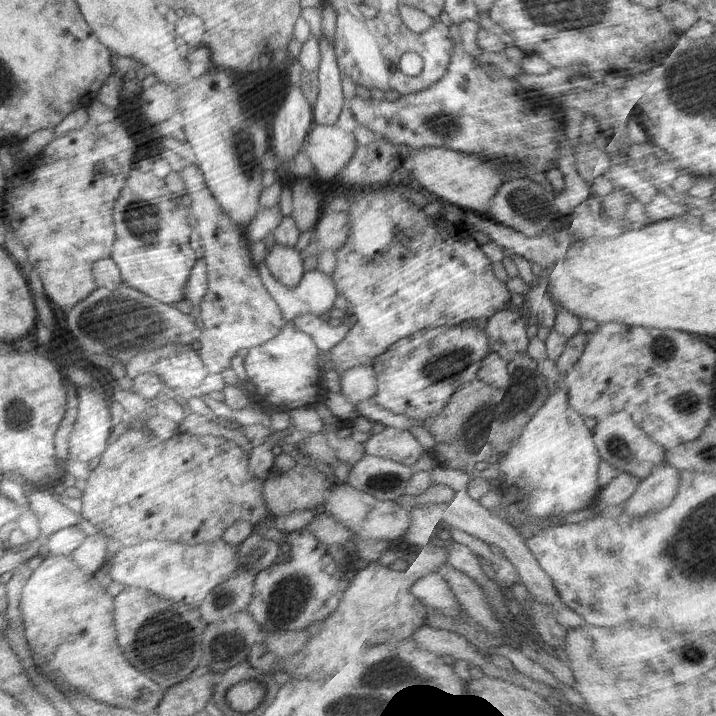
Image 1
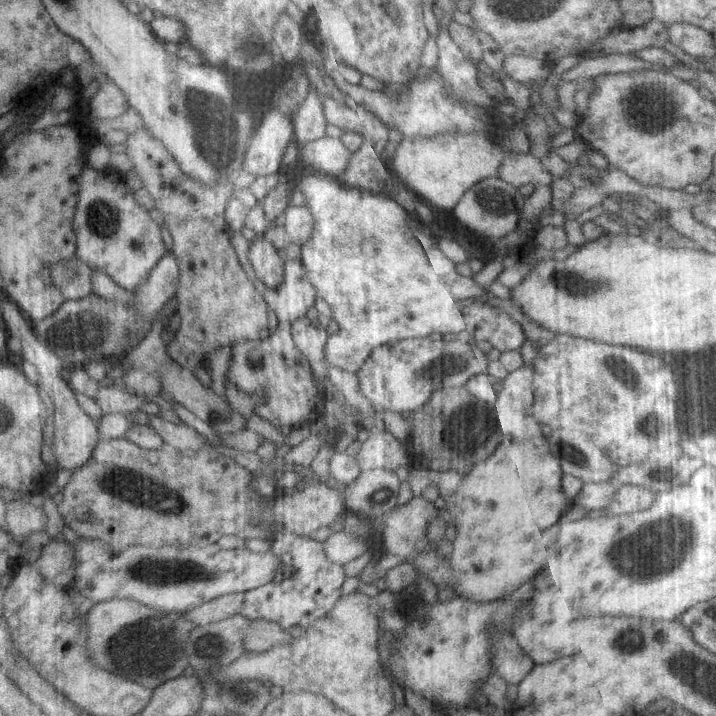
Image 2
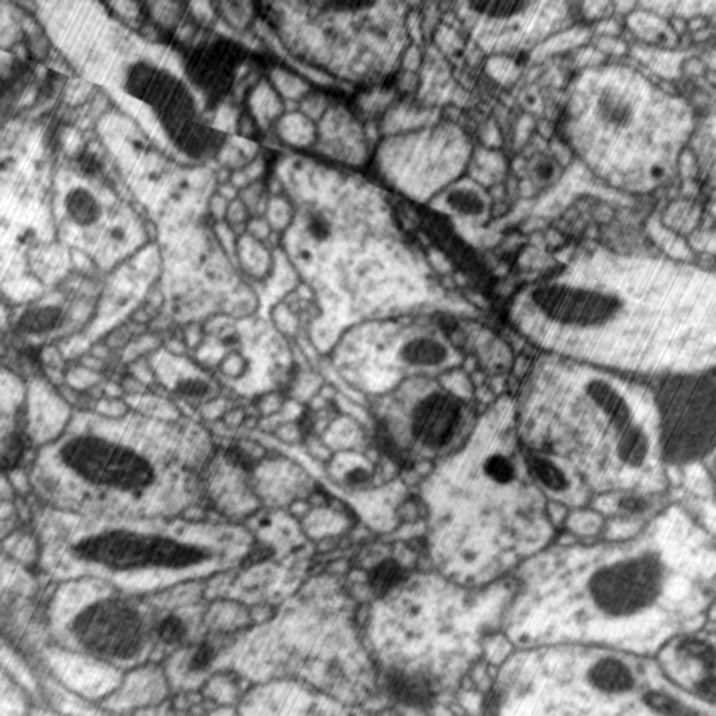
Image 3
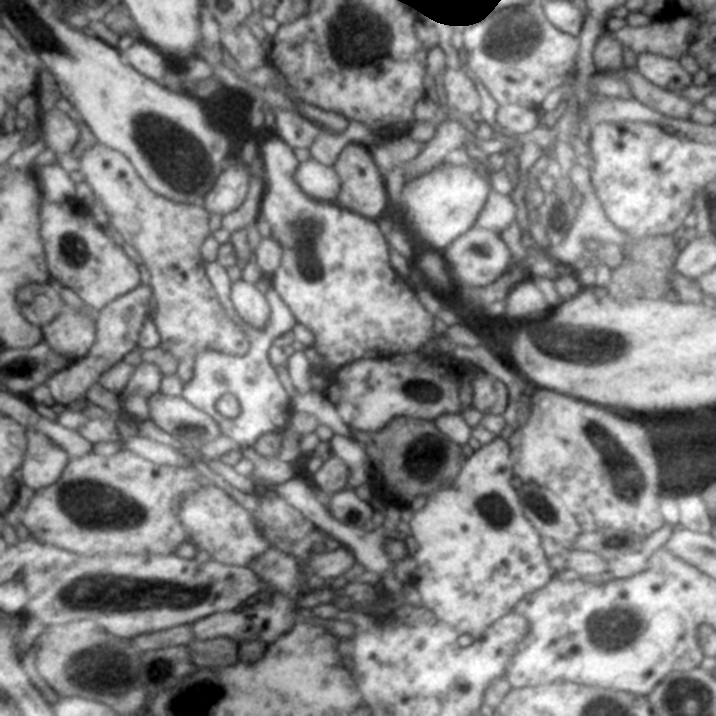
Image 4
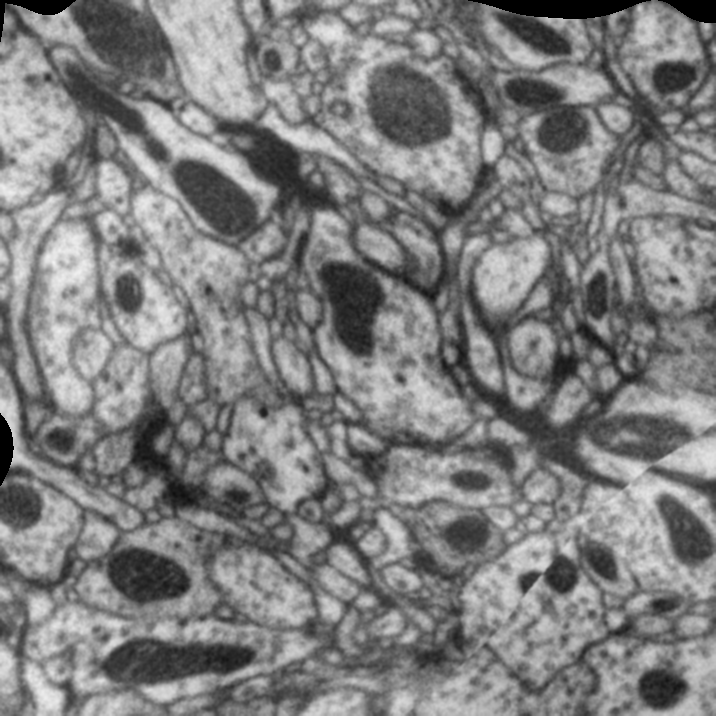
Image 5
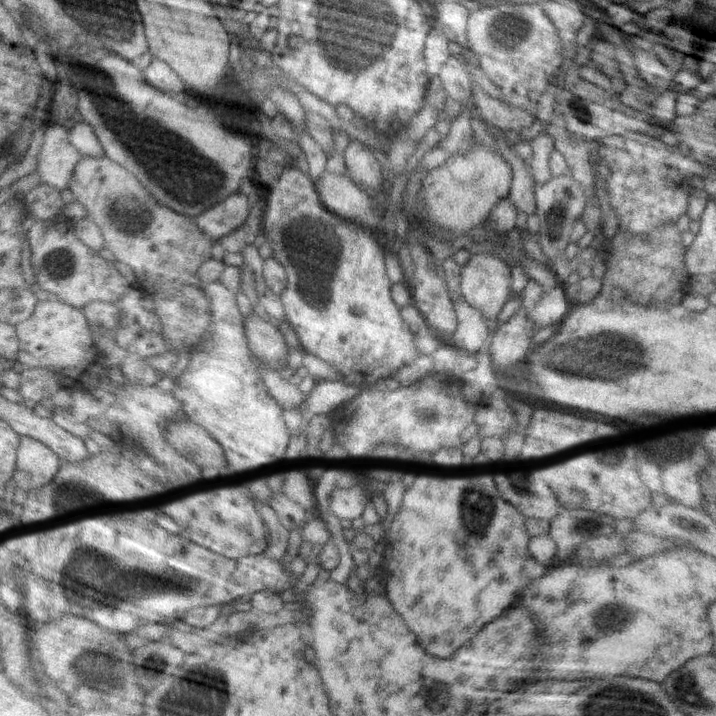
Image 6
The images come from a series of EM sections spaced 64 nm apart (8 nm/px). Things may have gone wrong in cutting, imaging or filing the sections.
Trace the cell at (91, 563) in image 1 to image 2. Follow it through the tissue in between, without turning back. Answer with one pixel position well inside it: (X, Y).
(57, 562)

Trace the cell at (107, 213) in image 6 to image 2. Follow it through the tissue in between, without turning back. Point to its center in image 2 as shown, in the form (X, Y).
(216, 300)

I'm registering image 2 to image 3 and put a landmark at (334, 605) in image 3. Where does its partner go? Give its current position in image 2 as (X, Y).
(354, 626)

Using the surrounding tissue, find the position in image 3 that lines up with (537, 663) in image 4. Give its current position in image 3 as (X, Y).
(539, 625)

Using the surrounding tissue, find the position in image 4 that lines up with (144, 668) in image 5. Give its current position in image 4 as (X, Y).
(94, 600)

